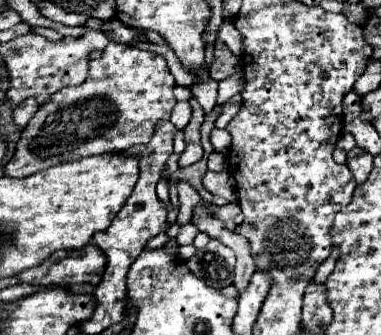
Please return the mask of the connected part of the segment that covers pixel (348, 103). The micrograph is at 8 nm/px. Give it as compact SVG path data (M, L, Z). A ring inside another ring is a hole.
M349 91L343 101L343 123L351 123L361 113L361 95L355 91Z

